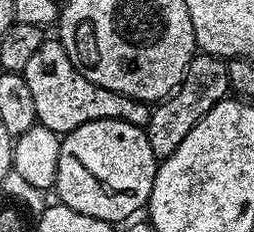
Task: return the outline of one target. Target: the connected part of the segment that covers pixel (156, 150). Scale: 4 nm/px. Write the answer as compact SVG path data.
M198 54L187 66L181 85L150 111L149 122L144 125L147 142L151 142L151 150L159 158L175 154L176 148L183 143L183 138L199 126L203 114L211 110L220 100L230 95L229 66L222 57Z

